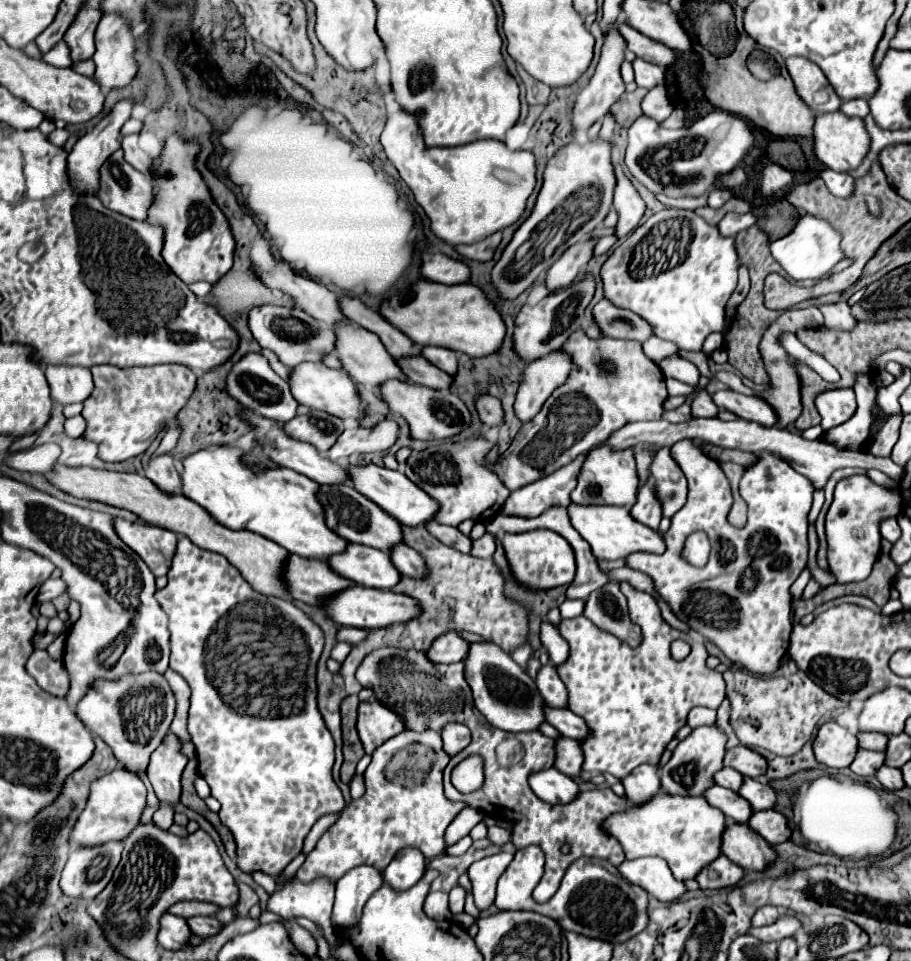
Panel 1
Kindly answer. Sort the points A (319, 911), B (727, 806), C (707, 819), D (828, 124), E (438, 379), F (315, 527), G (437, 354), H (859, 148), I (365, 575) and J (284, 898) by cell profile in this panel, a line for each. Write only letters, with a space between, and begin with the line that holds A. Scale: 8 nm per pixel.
A J
B
C
D H
E
F
G
I

